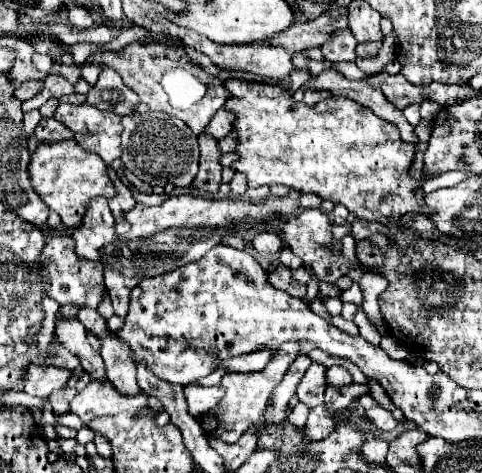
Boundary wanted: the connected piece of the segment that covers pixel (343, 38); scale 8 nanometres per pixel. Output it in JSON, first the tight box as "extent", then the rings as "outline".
{"extent":[321,28,357,62],"outline":[[[341,28],[341,30],[331,32],[329,40],[321,46],[321,52],[331,62],[335,62],[335,60],[355,60],[357,58],[355,46],[357,46],[357,40],[351,34],[351,28]]]}

